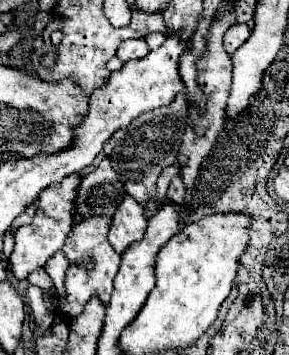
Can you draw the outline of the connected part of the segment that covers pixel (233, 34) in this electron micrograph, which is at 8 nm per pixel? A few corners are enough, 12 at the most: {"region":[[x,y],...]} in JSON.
{"region":[[234,24],[224,34],[228,54],[250,38],[248,24]]}

